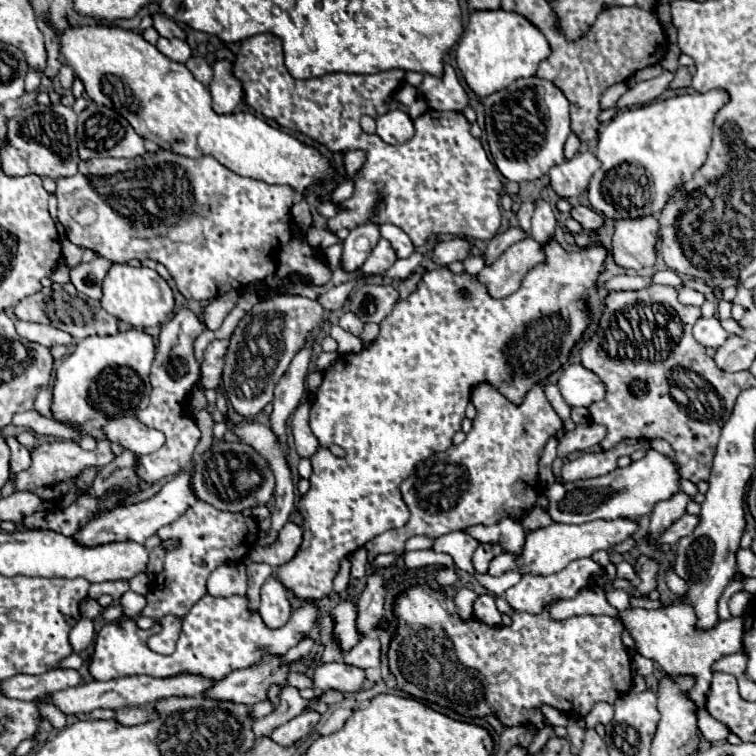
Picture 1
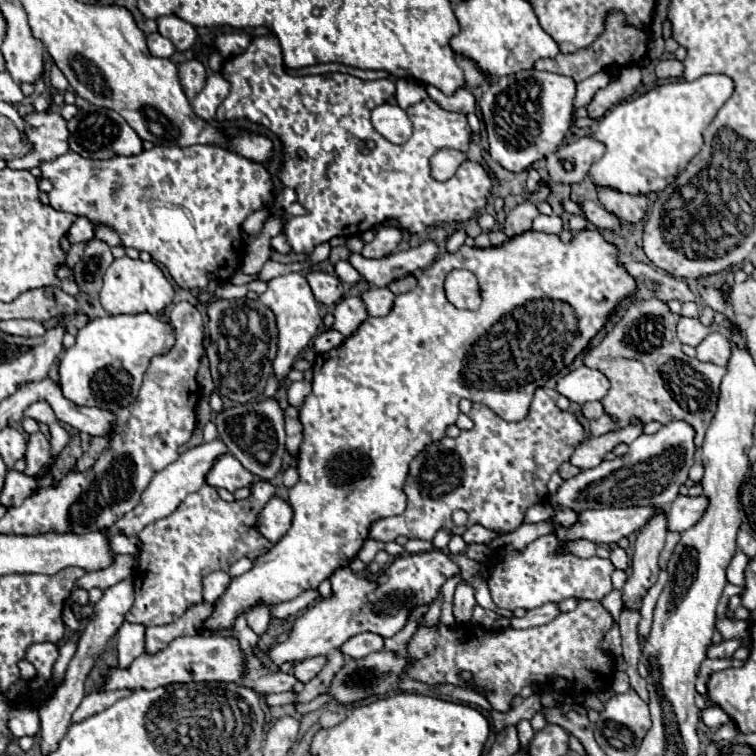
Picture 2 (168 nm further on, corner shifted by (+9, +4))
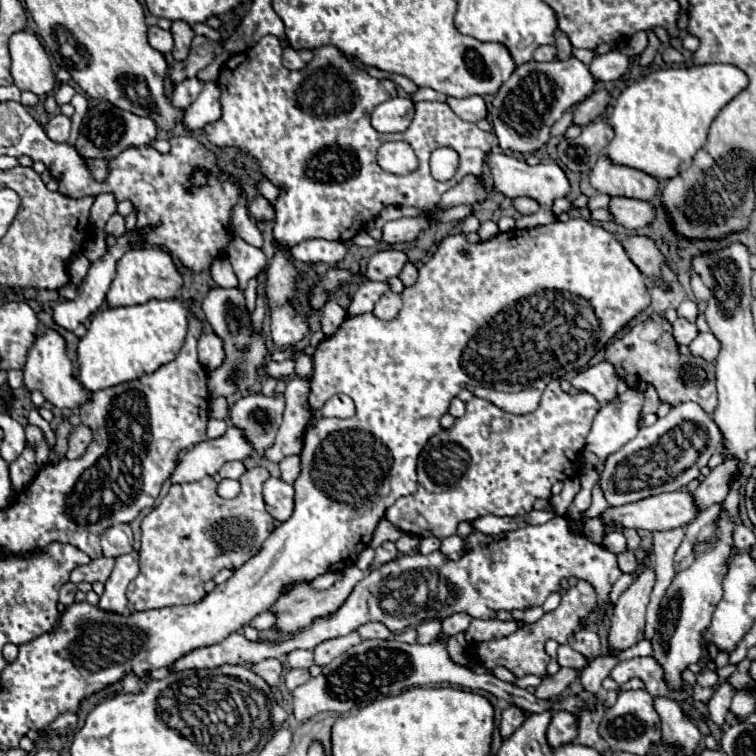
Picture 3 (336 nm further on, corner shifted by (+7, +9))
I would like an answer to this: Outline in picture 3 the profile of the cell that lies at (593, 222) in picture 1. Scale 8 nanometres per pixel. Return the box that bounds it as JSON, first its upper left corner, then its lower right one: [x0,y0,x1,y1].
[609,196,655,230]

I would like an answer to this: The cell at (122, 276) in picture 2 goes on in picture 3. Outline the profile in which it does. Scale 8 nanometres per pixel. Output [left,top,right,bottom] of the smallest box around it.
[107,246,183,306]

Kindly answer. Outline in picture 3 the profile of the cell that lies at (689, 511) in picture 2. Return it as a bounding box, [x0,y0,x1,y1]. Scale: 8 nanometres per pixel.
[693,456,739,510]

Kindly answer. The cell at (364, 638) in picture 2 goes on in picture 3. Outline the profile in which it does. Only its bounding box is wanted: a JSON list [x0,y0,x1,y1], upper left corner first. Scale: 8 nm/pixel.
[357,622,393,638]

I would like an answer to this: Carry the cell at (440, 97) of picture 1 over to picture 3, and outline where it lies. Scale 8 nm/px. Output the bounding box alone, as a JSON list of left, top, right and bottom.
[447,96,487,124]

